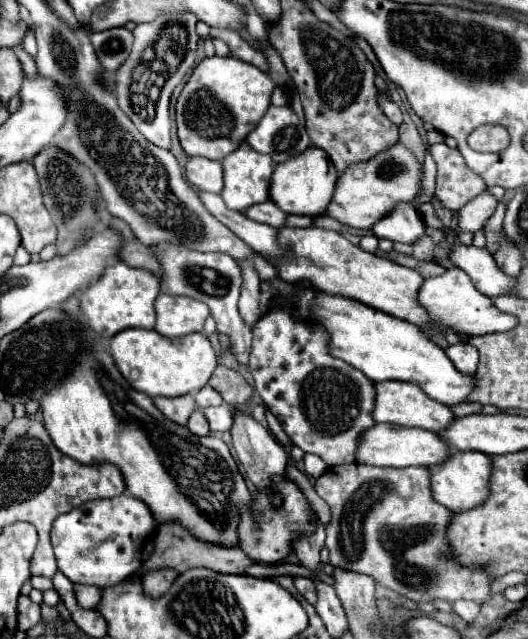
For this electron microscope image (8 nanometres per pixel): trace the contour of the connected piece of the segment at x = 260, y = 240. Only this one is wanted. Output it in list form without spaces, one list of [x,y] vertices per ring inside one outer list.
[[[197,192],[203,206],[229,230],[233,230],[247,246],[251,246],[257,254],[279,258],[283,250],[277,246],[277,228],[265,226],[259,222],[249,220],[245,214],[237,214],[235,210],[229,210],[219,194],[211,192]]]

